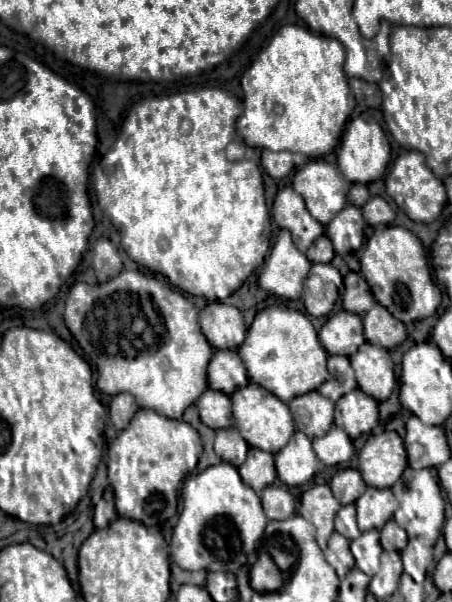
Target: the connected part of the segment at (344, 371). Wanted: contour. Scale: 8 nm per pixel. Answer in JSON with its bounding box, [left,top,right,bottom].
[317,355,357,401]

